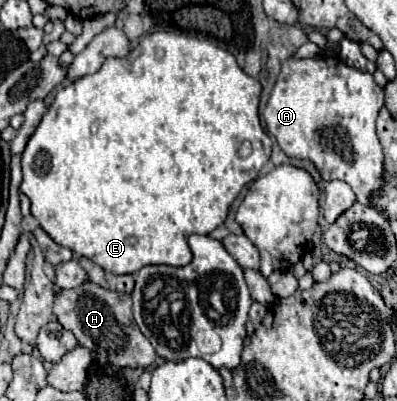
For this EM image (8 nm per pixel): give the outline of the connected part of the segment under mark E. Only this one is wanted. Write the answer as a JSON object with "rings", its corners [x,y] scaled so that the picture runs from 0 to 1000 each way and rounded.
{"rings":[[[398,77],[353,97],[353,107],[307,147],[267,147],[247,182],[217,187],[156,217],[141,232],[141,247],[111,282],[96,322],[76,342],[60,382],[55,382],[55,461],[50,476],[81,506],[81,536],[101,551],[101,566],[156,616],[176,621],[186,641],[237,646],[272,681],[348,681],[368,661],[433,661],[463,666],[484,651],[484,626],[474,616],[474,591],[484,581],[529,581],[554,566],[574,536],[579,511],[599,491],[615,461],[650,441],[660,411],[680,397],[685,352],[665,332],[650,297],[650,257],[655,257],[660,212],[625,192],[594,157],[594,145],[572,115],[547,102],[499,97],[463,82],[423,82]]]}

